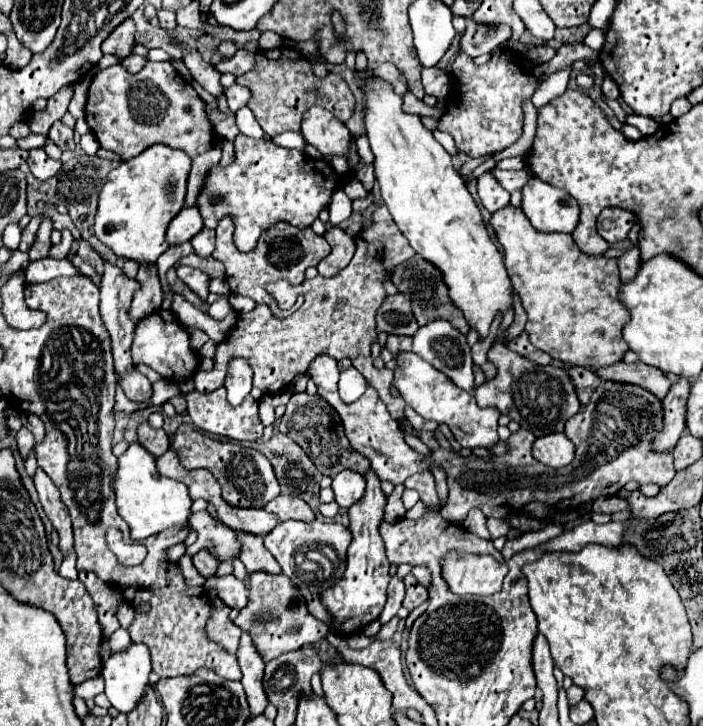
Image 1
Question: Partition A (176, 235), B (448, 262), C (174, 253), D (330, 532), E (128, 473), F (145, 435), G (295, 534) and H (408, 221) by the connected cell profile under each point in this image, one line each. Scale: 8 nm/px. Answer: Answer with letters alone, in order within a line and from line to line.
A
B H
C
D G
E
F

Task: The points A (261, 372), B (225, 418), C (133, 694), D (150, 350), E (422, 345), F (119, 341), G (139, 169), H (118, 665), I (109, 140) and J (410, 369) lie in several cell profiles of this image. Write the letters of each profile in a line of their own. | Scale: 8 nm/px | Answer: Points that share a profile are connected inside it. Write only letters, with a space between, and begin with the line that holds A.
A
B
C H
D
E
F
G
I
J

